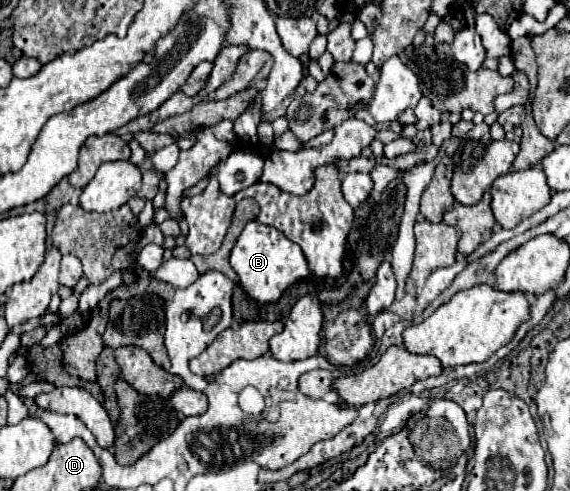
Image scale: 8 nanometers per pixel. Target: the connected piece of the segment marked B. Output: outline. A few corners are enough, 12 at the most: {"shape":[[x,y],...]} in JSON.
{"shape":[[257,220],[231,266],[243,290],[277,302],[311,274],[301,248]]}

